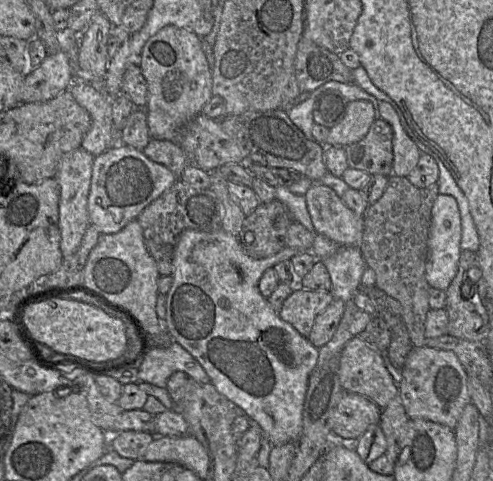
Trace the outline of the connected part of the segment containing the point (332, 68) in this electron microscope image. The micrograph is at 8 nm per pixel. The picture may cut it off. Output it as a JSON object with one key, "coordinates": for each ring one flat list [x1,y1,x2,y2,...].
{"coordinates":[[302,35,295,56,295,76,300,92,312,93,329,81,354,83,352,70,340,60,340,56,319,47]]}

